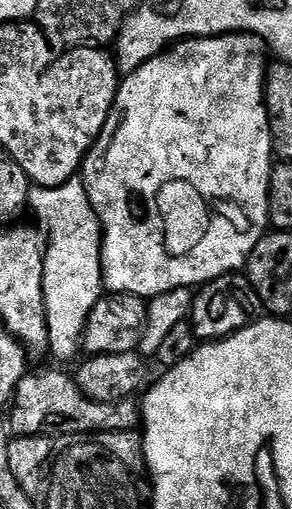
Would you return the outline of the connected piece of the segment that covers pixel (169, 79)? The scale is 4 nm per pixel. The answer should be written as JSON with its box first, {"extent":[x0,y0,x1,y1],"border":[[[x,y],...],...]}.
{"extent":[82,33,274,301],"border":[[[233,33],[230,35],[209,35],[207,37],[193,37],[179,40],[161,51],[159,55],[155,55],[150,61],[146,61],[136,71],[129,71],[123,76],[120,90],[116,92],[116,100],[110,109],[110,117],[106,117],[106,125],[102,129],[100,136],[96,138],[94,146],[88,150],[88,155],[84,159],[82,168],[84,188],[90,197],[90,203],[96,211],[96,216],[100,218],[100,228],[104,231],[104,286],[109,292],[117,295],[136,295],[139,299],[151,301],[156,296],[165,295],[174,289],[182,289],[183,287],[196,289],[203,284],[214,281],[218,277],[230,275],[247,268],[248,258],[252,256],[254,249],[258,245],[258,241],[270,227],[268,221],[268,190],[270,189],[270,177],[272,176],[272,168],[274,166],[274,148],[272,145],[272,130],[270,129],[270,121],[268,120],[268,107],[264,104],[264,88],[268,78],[269,66],[269,49],[257,35]]]}

